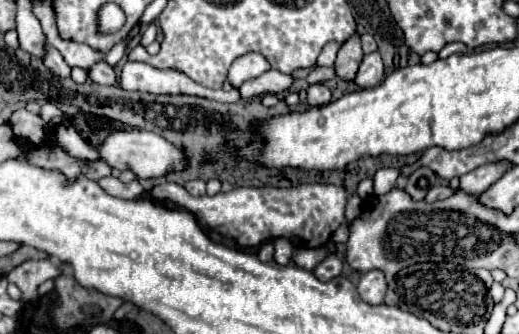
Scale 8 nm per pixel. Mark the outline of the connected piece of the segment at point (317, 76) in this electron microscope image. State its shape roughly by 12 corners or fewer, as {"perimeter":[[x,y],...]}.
{"perimeter":[[313,67],[307,81],[323,83],[335,77],[333,67]]}

